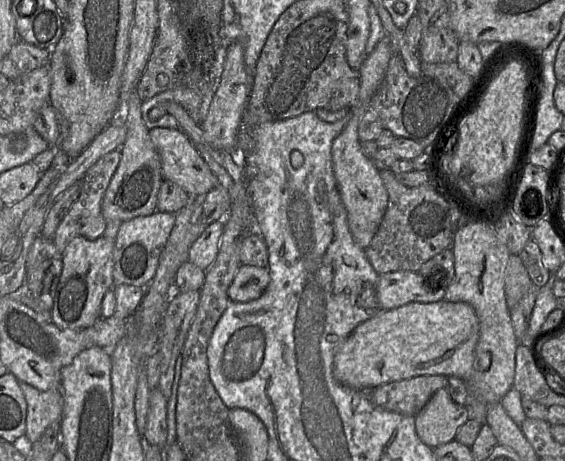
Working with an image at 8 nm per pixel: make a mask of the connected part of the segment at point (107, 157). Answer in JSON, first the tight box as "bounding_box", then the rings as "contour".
{"bounding_box":[53,149,121,256],"contour":[[[115,149],[102,156],[86,172],[82,179],[80,194],[71,208],[60,222],[53,236],[56,254],[58,256],[64,251],[67,244],[75,237],[83,237],[88,240],[95,240],[103,236],[106,221],[102,215],[102,199],[110,180],[115,173],[121,159],[120,149]]]}

